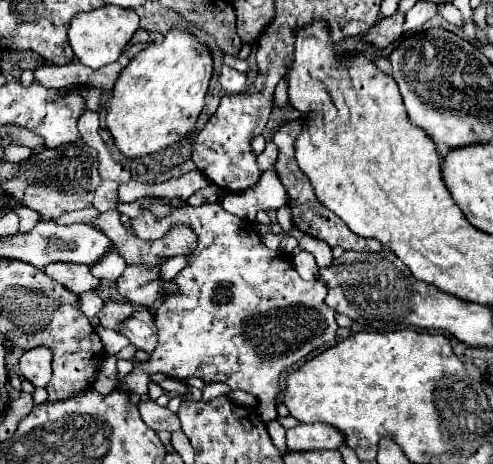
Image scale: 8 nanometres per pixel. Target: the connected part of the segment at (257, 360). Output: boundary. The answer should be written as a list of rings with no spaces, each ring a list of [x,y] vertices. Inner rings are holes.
[[[201,204],[201,206],[183,206],[169,214],[167,218],[155,218],[151,212],[143,210],[141,218],[131,220],[135,234],[145,240],[157,240],[165,236],[165,232],[173,224],[189,224],[199,238],[197,252],[191,254],[191,262],[175,276],[179,284],[179,294],[169,296],[157,310],[161,316],[161,330],[159,330],[159,346],[153,352],[149,362],[139,362],[135,358],[135,348],[129,344],[125,346],[117,358],[129,360],[135,364],[133,372],[125,378],[117,380],[117,390],[125,394],[147,394],[147,384],[153,374],[163,372],[177,380],[187,378],[201,378],[203,382],[225,382],[233,390],[243,390],[259,398],[259,414],[263,422],[277,418],[277,396],[279,396],[279,378],[281,374],[291,368],[297,360],[305,358],[319,346],[331,346],[335,342],[337,322],[335,312],[325,304],[327,286],[323,280],[305,282],[295,272],[293,260],[287,258],[281,250],[269,250],[261,240],[255,224],[249,220],[237,218],[221,208],[221,204]]]

